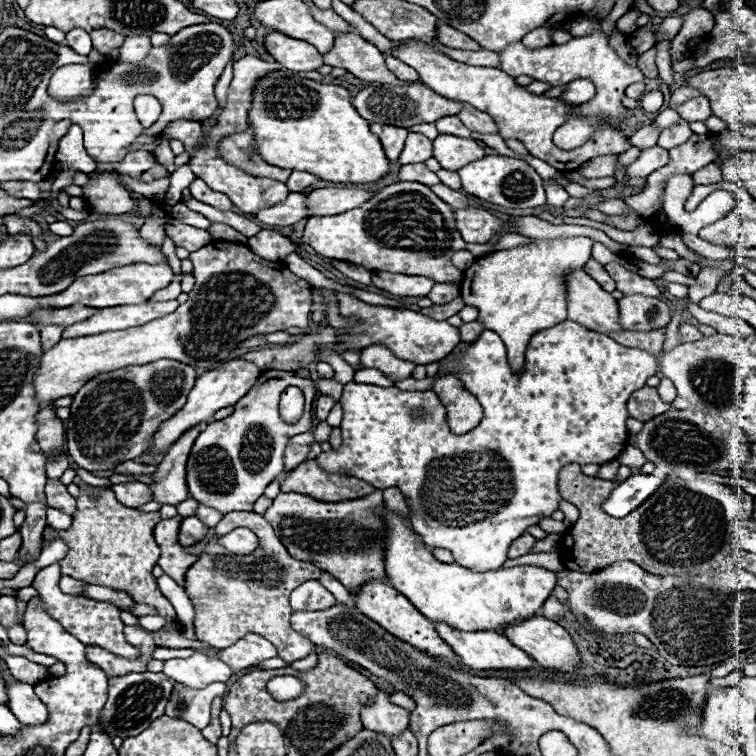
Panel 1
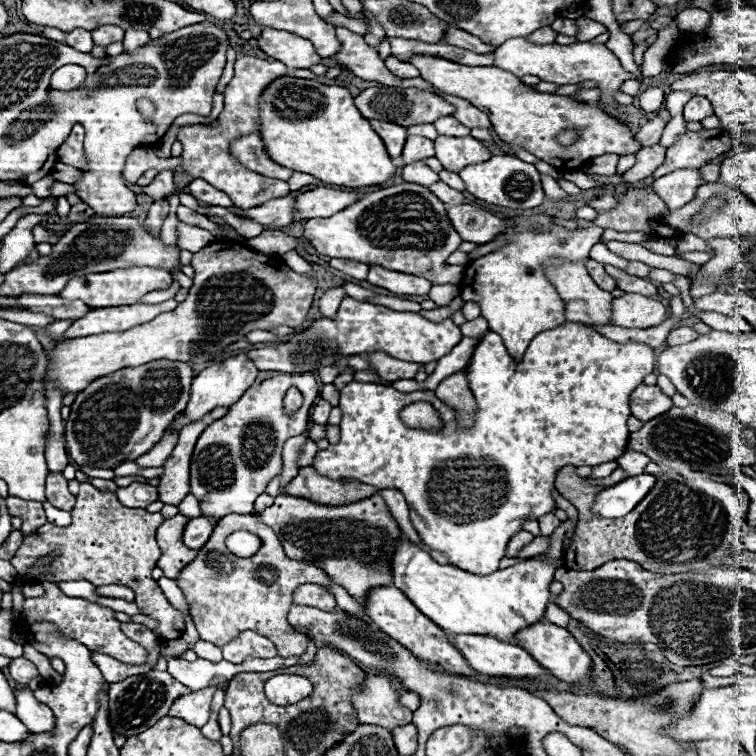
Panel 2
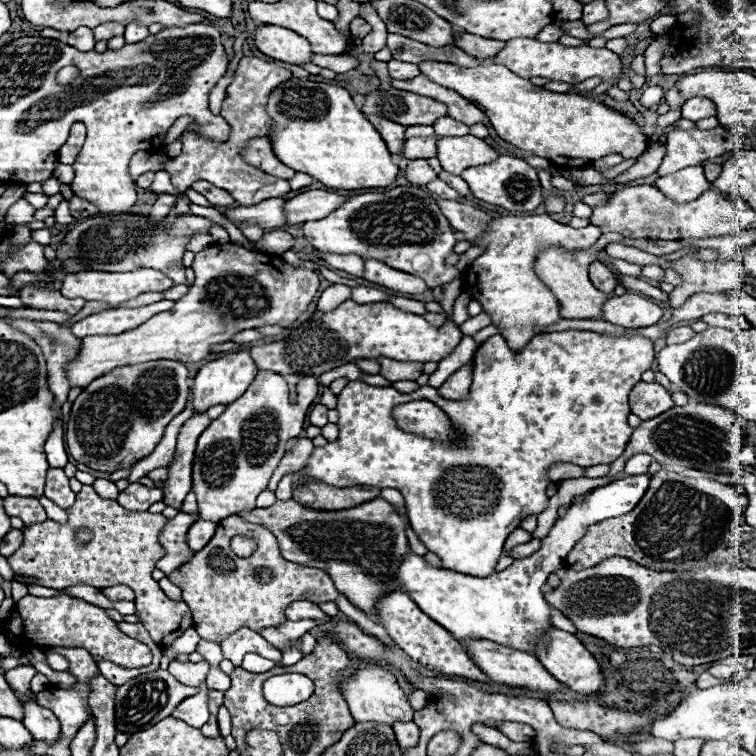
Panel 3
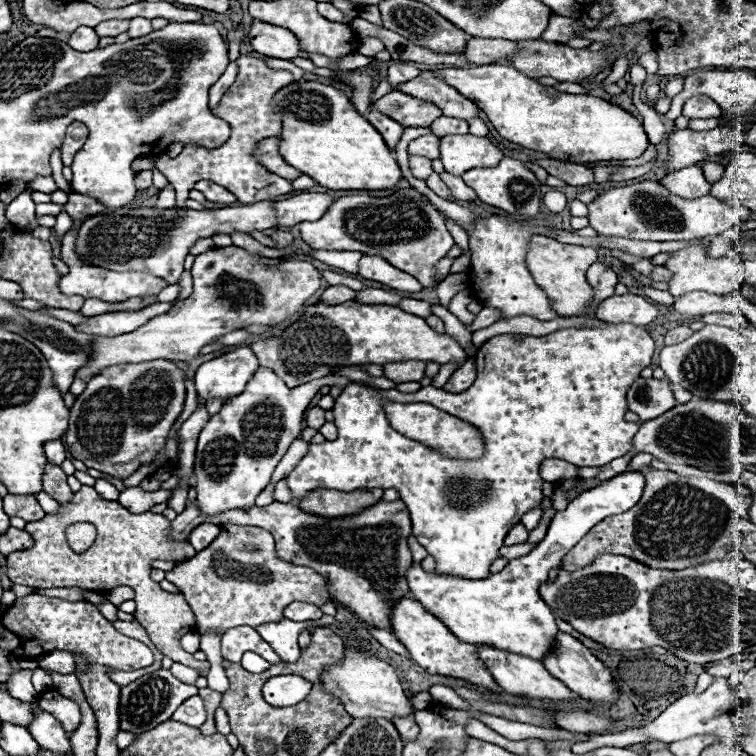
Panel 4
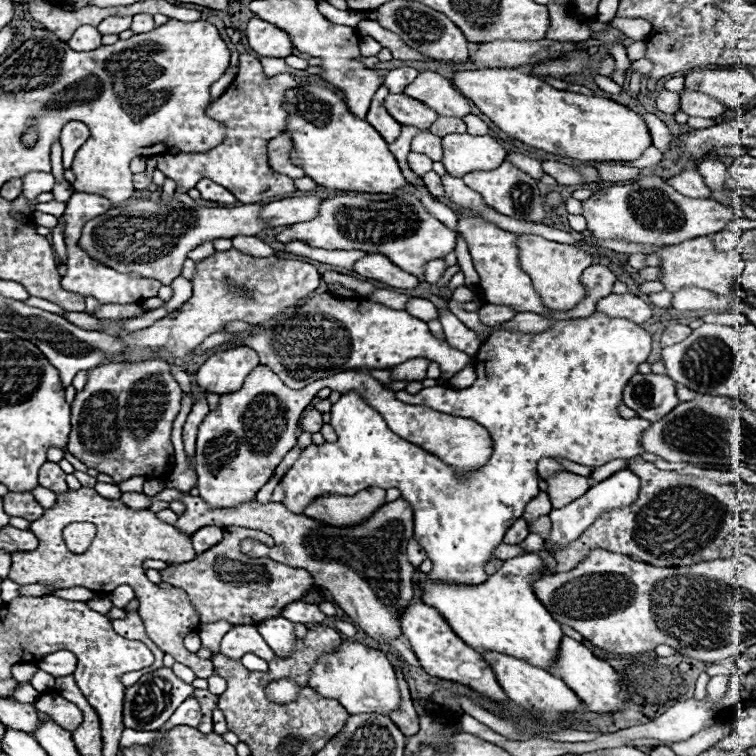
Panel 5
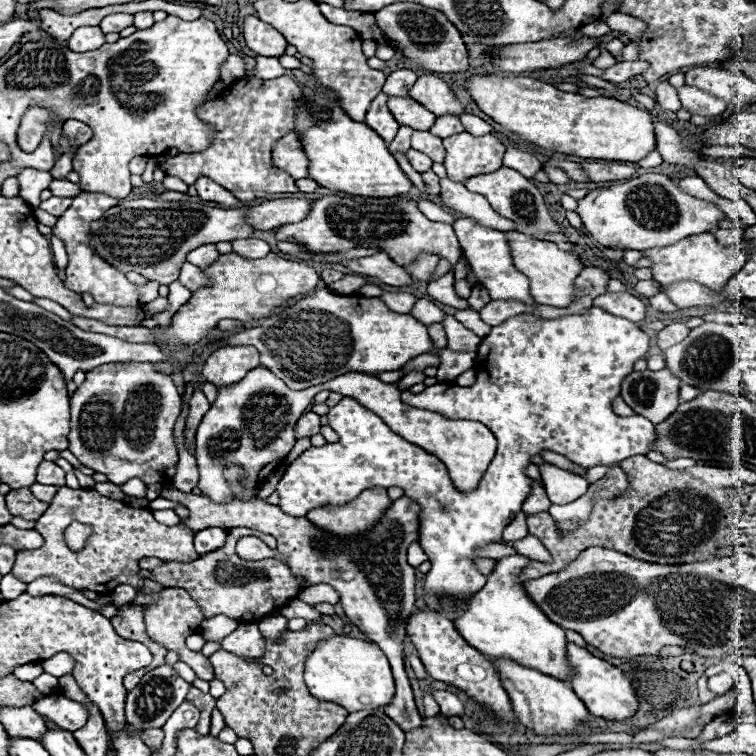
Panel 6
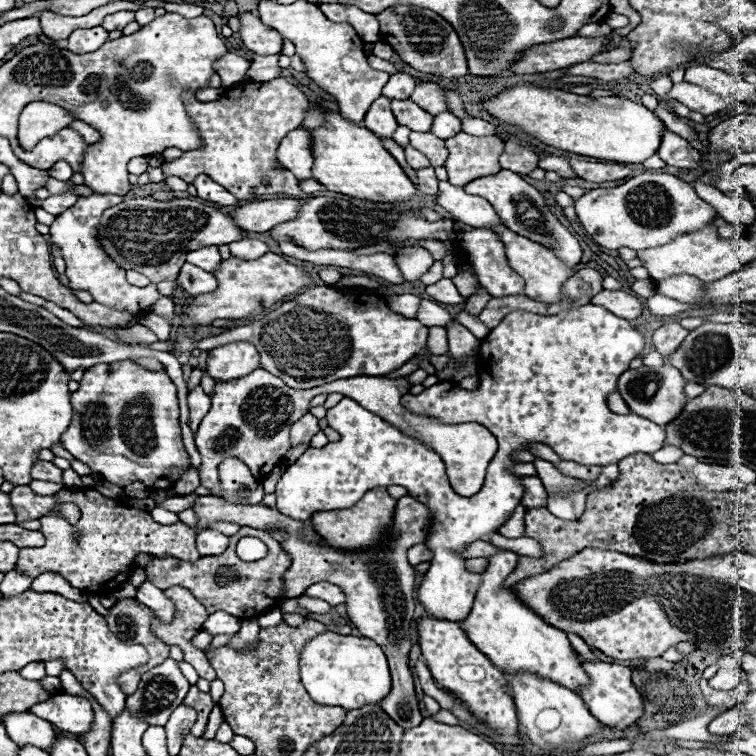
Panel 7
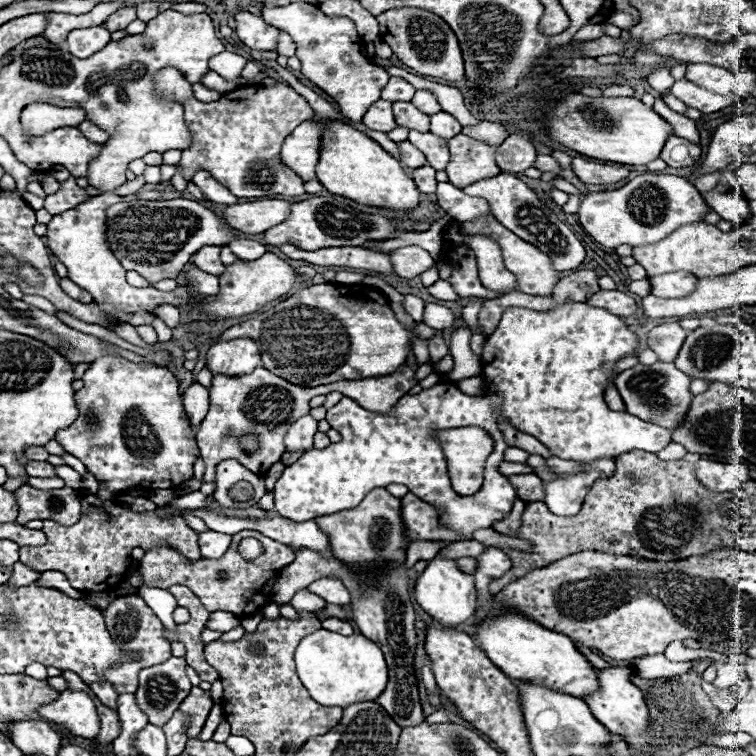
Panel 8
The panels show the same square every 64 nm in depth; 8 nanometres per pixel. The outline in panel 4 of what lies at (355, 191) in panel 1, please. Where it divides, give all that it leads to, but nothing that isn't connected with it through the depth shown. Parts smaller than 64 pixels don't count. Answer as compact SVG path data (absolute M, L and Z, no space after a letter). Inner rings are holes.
M306 192L300 196L292 196L282 202L274 202L274 212L280 226L294 226L300 222L314 222L328 210L332 198L328 194Z

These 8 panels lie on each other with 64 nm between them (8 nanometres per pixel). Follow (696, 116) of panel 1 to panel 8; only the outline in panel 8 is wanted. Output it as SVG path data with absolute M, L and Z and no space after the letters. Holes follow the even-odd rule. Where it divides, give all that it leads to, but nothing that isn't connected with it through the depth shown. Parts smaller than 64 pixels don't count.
M686 78L674 82L670 92L676 98L680 98L686 106L700 110L702 114L712 114L712 112L724 110L724 108L728 108L732 104L732 98L724 98L720 94L712 94L712 92L688 82Z

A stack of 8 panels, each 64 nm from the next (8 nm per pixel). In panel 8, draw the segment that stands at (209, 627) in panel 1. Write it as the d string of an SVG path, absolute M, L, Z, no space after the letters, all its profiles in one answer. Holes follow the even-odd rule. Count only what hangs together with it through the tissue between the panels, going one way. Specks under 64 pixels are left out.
M244 530L234 536L228 552L220 560L208 560L208 558L188 560L188 558L180 556L180 552L176 552L174 548L160 544L160 546L144 552L144 558L138 564L138 572L142 576L142 586L170 588L174 584L182 584L182 586L188 586L202 600L202 604L208 612L224 610L224 612L230 612L236 616L248 616L248 614L260 612L262 606L266 606L270 602L272 584L276 582L278 572L282 568L286 568L294 560L294 556L296 554L290 546L280 544L272 538L266 538L264 534L260 534L256 530ZM244 538L260 540L264 546L264 554L254 560L242 558L238 552L238 544Z

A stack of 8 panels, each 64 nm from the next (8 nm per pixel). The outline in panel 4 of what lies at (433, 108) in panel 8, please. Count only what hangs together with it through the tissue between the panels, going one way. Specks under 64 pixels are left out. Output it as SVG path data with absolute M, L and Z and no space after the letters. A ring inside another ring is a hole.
M420 72L420 76L416 76L414 80L400 84L400 90L420 100L428 100L430 104L436 104L444 112L444 116L460 120L470 120L478 116L476 104L460 96L460 92L456 92L456 88L452 88L450 84L444 84L444 80L436 78L434 72Z

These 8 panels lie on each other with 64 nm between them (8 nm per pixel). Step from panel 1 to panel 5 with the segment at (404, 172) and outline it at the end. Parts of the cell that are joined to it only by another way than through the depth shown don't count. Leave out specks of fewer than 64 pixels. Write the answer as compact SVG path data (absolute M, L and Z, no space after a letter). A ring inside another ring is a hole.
M410 152L410 154L408 154L408 164L410 164L412 172L414 172L416 176L420 176L420 178L422 178L426 172L432 170L432 160L430 160L428 156L420 154L420 152Z

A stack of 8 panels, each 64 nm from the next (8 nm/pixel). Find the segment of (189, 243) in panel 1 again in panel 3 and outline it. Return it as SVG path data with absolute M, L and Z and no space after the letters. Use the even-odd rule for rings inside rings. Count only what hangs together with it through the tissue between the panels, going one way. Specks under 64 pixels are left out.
M194 234L190 238L190 244L186 246L186 250L190 250L190 252L196 254L196 252L208 248L208 246L212 246L212 236L210 234Z

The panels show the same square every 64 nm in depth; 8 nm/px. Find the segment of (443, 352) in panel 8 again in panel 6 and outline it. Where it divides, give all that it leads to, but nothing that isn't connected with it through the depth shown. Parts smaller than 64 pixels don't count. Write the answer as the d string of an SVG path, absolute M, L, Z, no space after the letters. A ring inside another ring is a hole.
M430 324L428 326L428 332L432 336L432 342L436 344L436 350L440 350L440 348L446 346L446 332L444 332L442 324Z

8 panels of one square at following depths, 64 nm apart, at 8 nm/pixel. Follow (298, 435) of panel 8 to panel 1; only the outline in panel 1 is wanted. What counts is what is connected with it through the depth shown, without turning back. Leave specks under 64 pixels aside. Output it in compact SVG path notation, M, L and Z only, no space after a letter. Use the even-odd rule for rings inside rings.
M318 396L318 400L316 400L316 410L314 410L314 418L316 418L318 422L324 422L326 416L328 416L328 412L332 410L332 406L334 406L334 400L332 400L330 396Z

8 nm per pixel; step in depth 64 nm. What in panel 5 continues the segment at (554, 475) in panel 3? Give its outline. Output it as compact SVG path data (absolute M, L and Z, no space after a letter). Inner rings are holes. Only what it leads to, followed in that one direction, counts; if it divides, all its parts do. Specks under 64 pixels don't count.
M552 458L538 460L538 474L540 474L542 478L548 478L550 474L554 474L554 472L560 472L560 470L562 470L562 466L560 466L556 460L552 460Z

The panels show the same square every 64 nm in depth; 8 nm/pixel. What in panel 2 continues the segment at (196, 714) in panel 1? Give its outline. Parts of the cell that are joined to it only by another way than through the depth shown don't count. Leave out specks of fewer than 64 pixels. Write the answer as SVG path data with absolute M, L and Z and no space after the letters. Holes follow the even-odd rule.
M207 687L198 690L198 692L192 692L192 694L186 694L186 696L180 696L172 708L170 708L170 716L174 718L182 718L186 720L188 724L196 726L196 728L202 728L206 722L208 722L208 716L210 716L210 700L212 700L212 694L218 690L218 687Z

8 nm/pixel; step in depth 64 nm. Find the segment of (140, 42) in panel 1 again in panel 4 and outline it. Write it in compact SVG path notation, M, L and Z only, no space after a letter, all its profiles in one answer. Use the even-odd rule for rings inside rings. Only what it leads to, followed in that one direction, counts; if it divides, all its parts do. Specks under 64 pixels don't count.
M132 18L130 20L130 28L128 28L130 38L146 36L148 32L152 32L152 22L150 20L144 20L144 18Z

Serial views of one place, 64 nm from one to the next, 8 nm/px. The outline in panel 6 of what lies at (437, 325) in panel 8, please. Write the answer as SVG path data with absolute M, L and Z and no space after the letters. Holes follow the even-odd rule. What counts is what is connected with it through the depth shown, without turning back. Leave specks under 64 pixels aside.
M420 298L414 308L412 308L412 316L416 320L420 320L422 324L429 326L433 323L441 323L444 319L445 313L432 300Z

